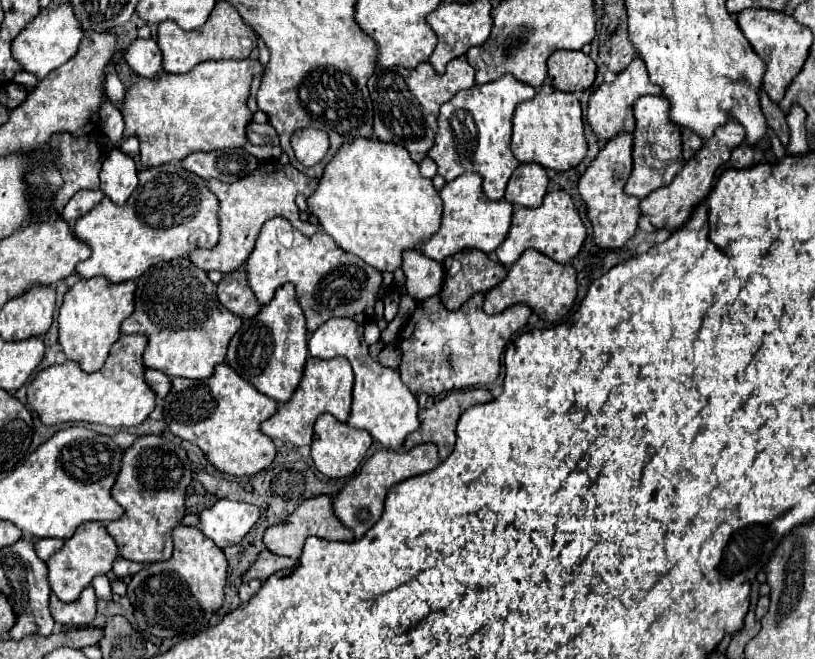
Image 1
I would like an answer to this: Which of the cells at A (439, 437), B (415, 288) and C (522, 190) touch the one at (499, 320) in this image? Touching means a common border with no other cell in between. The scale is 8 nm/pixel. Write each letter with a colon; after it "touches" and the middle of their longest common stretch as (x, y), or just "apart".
A: touches (461, 390)
B: touches (428, 297)
C: apart

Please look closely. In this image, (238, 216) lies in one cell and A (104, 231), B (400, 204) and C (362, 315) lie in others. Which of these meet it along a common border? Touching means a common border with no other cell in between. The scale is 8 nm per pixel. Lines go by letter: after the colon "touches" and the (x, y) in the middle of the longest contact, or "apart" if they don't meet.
A: touches (218, 218)
B: touches (315, 188)
C: touches (291, 225)

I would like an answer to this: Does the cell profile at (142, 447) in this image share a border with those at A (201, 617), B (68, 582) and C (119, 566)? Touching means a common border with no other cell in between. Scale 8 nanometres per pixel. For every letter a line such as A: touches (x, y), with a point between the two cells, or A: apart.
A: touches (172, 551)
B: touches (113, 539)
C: touches (132, 560)

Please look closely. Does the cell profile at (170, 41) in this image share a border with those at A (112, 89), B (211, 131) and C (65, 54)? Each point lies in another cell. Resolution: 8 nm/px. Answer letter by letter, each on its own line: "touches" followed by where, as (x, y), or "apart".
A: apart
B: touches (203, 62)
C: apart

